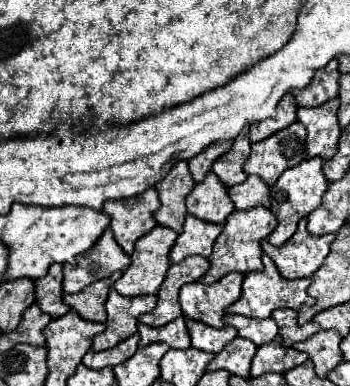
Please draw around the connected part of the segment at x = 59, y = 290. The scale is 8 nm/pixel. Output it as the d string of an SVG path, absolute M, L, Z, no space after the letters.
M53 264L47 272L47 276L35 280L35 294L37 304L43 312L51 314L53 318L59 318L69 312L69 306L63 304L63 268L61 264Z

